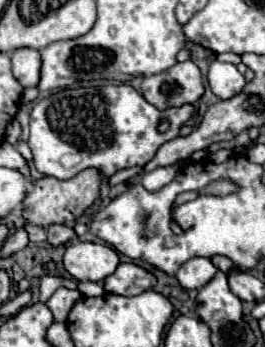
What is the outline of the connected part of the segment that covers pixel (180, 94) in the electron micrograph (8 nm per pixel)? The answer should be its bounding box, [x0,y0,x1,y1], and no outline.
[141,60,203,110]

